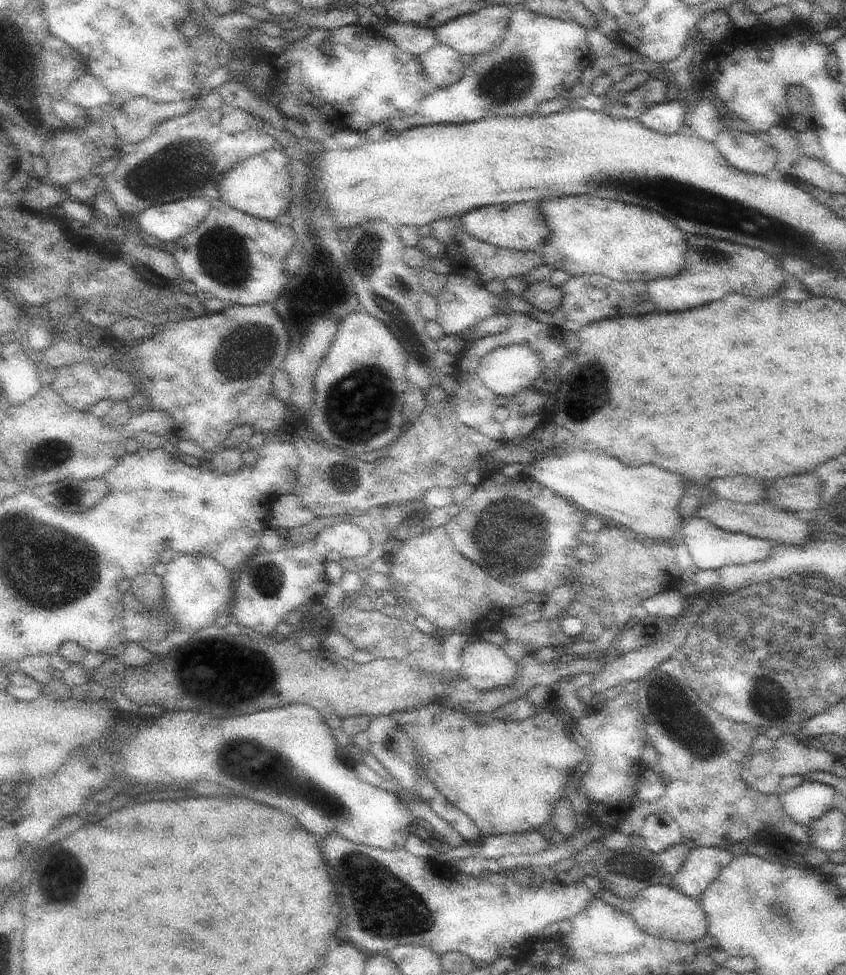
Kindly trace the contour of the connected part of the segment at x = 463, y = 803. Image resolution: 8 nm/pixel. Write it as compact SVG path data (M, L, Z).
M442 703L392 712L389 717L394 718L412 740L417 762L426 770L432 784L448 802L464 812L483 835L538 831L540 826L548 824L576 766L590 755L573 740L567 718L551 704L527 720L500 720L495 715L486 720L481 713L472 714L460 708L452 710Z

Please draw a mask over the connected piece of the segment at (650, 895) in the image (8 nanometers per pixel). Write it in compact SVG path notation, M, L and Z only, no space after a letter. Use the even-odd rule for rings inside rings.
M659 883L646 887L638 894L631 908L630 914L640 930L651 936L673 942L694 943L709 934L708 916L700 899L690 898L672 886Z

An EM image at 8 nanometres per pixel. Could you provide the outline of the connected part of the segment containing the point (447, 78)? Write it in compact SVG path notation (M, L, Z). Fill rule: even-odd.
M436 44L426 54L420 56L425 76L434 88L449 88L459 82L465 74L466 66L461 55L446 44Z

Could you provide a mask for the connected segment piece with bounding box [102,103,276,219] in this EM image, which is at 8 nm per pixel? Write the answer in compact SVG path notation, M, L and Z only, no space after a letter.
M200 107L183 116L176 116L160 124L152 136L136 144L136 151L132 154L120 154L121 160L116 170L109 175L103 176L105 188L109 190L114 198L115 204L123 215L130 215L134 219L140 217L148 208L154 205L184 200L187 197L203 198L210 200L220 198L220 182L224 182L224 176L244 158L254 154L264 154L276 146L275 138L269 129L244 130L239 134L224 132L219 125L214 125L209 120L209 110Z

